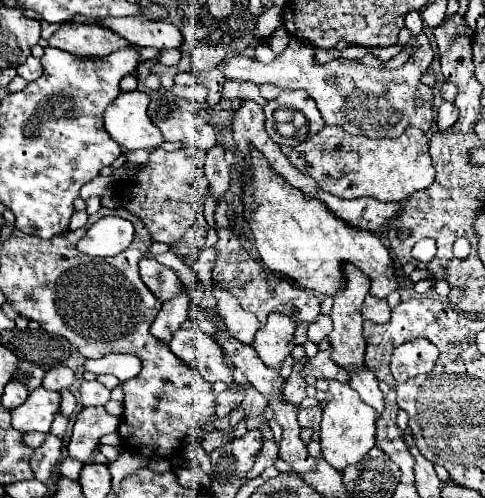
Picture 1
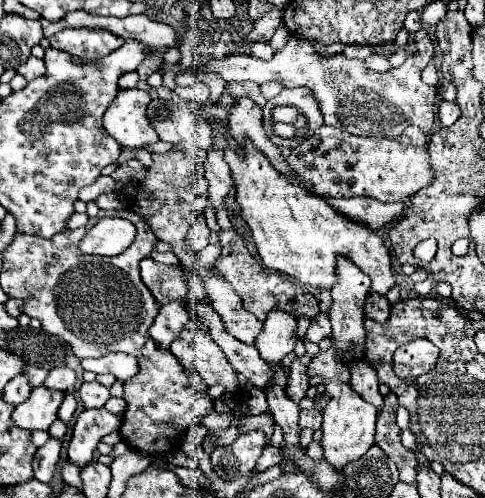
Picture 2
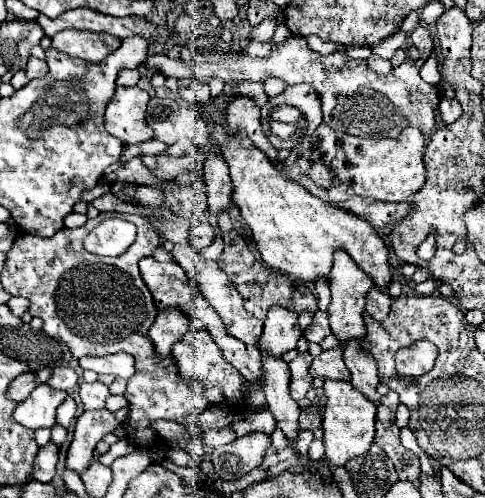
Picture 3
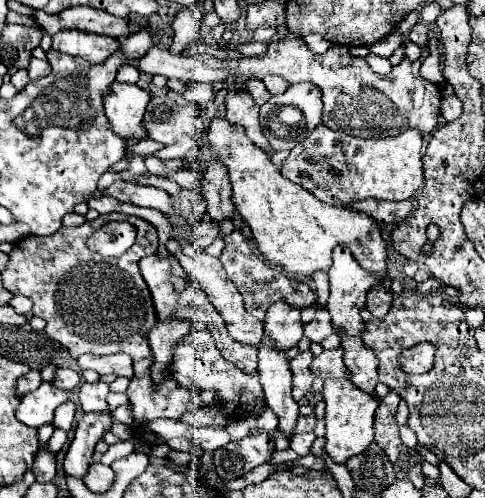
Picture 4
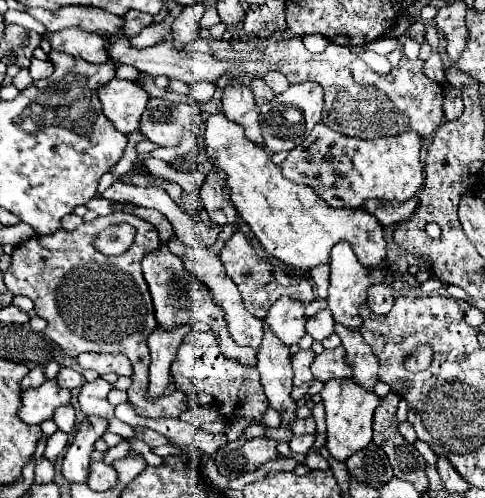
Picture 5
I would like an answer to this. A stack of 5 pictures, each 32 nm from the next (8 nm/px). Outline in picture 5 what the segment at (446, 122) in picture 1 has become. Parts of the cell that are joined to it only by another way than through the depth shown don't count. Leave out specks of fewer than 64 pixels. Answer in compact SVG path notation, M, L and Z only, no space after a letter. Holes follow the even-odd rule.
M450 88L446 92L446 98L444 98L444 116L446 116L446 120L458 118L462 114L462 108L464 108L464 102L462 102L460 90L458 88Z

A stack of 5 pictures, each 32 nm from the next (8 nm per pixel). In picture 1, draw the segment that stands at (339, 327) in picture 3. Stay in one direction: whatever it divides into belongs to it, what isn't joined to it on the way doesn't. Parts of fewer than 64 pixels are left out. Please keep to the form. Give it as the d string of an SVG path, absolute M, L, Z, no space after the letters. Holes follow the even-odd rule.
M344 264L344 288L340 288L340 292L336 292L334 296L334 306L332 306L332 322L334 322L334 330L332 334L328 334L330 344L332 344L332 360L336 360L336 364L344 366L346 370L356 370L360 366L364 366L364 350L366 350L366 340L362 336L362 302L366 298L370 290L370 280L364 272L360 272L356 266L352 264Z

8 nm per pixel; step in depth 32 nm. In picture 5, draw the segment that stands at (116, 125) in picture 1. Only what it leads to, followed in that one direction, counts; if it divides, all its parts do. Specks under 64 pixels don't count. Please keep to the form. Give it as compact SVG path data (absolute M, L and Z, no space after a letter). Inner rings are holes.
M112 78L108 84L100 86L98 96L106 118L116 126L116 130L120 130L122 134L138 130L140 116L150 98L138 82Z

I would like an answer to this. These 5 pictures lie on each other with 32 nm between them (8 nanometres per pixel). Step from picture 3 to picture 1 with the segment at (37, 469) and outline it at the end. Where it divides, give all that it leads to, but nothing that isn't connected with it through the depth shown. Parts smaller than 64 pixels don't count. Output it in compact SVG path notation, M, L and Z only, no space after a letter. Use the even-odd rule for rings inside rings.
M46 434L44 444L36 448L36 452L30 458L30 466L36 480L42 480L42 482L50 480L54 466L60 458L60 450L62 450L62 440L58 436Z

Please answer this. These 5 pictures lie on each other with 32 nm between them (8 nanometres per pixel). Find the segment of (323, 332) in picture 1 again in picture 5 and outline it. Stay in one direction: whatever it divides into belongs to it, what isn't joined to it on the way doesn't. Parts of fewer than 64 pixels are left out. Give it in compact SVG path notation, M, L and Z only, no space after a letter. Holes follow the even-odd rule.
M326 308L326 310L320 310L316 316L308 318L308 320L306 320L306 332L308 332L314 340L324 340L324 338L328 338L328 336L334 332L332 312Z

